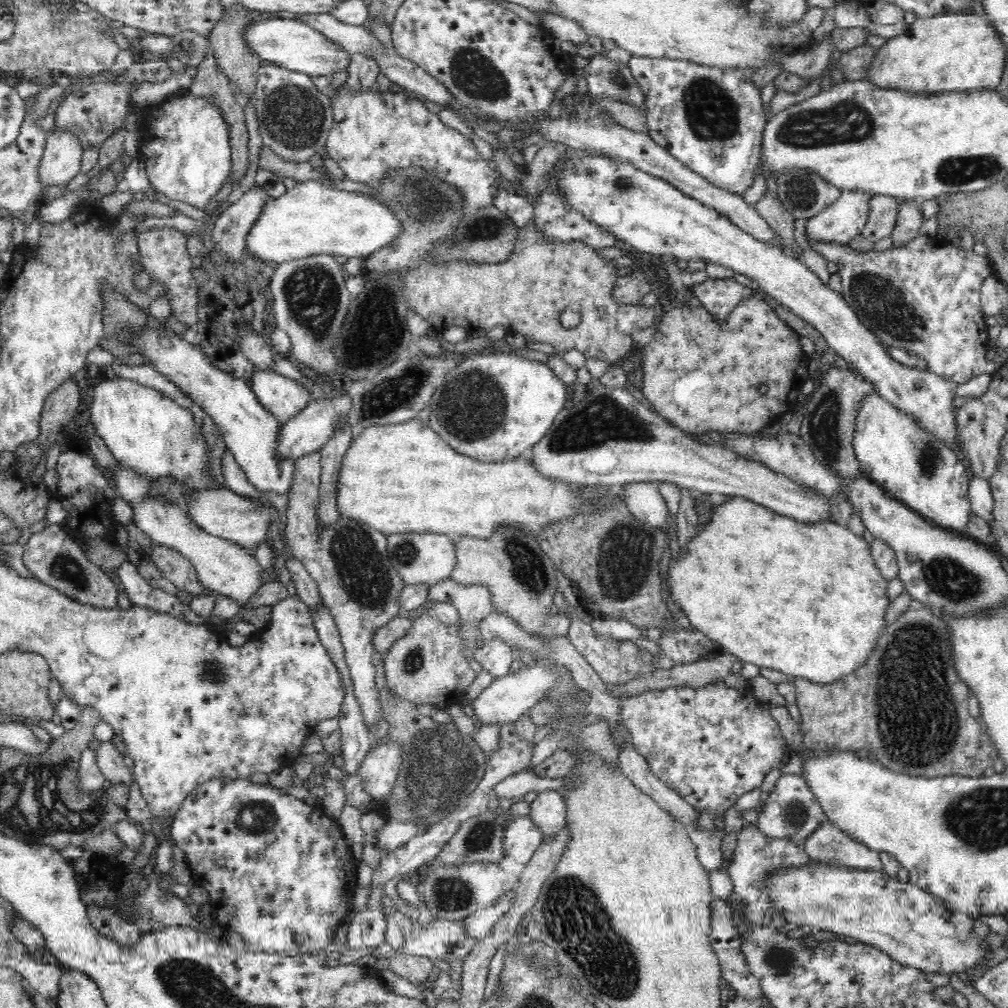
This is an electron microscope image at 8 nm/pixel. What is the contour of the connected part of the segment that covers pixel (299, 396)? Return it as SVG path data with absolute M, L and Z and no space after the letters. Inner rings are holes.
M255 370L251 382L258 402L281 423L300 412L312 398L301 383L272 370Z

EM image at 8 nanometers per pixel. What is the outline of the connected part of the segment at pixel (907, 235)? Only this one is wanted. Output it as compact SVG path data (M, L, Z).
M916 201L902 202L899 206L897 223L893 228L892 246L902 247L903 244L915 239L920 233L920 226L924 222L920 203Z

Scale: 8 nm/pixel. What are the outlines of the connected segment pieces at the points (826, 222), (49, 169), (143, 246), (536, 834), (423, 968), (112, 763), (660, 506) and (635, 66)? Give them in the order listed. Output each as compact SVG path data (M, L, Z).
M842 191L838 200L808 219L804 239L818 243L849 244L861 234L868 220L868 200L873 194L865 191Z
M54 131L47 138L38 164L42 192L53 186L67 185L80 172L82 154L82 145L76 135L68 131Z
M150 227L138 236L138 249L143 269L151 278L160 280L165 288L163 297L170 304L171 316L188 329L195 329L199 320L199 289L192 274L193 261L188 253L187 238L187 234L173 227Z
M528 815L516 818L507 823L505 828L504 838L502 838L504 856L526 866L542 841L544 841L542 831Z
M411 954L390 955L389 969L393 974L406 978L414 985L425 983L432 972L433 960L427 956L416 956Z
M112 740L99 742L97 747L96 759L97 766L102 775L110 781L110 783L126 783L129 784L131 778L131 769L124 765L123 755L118 752Z
M656 481L624 484L619 495L634 517L660 532L668 520L668 508Z
M632 55L630 72L644 93L648 133L674 158L703 176L719 189L741 195L754 182L754 170L761 157L763 132L768 122L760 88L753 83L757 69L719 69L682 60Z

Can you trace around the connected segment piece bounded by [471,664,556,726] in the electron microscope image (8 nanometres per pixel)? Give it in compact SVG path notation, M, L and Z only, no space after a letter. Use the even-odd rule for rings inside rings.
M538 664L528 665L515 674L492 681L472 702L472 719L475 718L482 725L503 725L518 720L524 712L544 696L548 688L556 682L554 671Z

